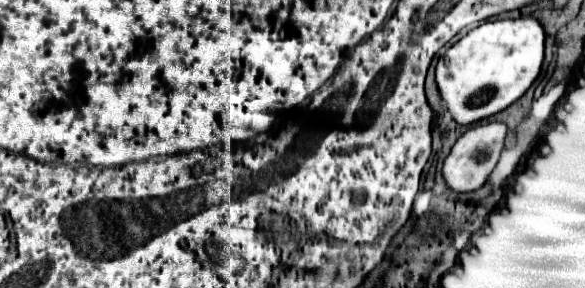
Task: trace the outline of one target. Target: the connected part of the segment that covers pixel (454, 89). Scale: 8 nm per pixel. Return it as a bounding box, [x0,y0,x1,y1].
[436,17,546,125]

